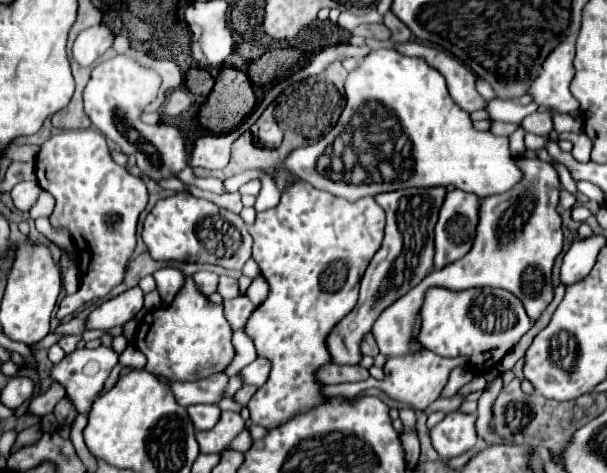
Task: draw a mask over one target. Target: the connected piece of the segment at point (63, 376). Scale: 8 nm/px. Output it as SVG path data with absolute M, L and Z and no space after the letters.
M111 347L77 349L51 369L51 377L67 389L77 411L87 413L117 361L119 353Z

